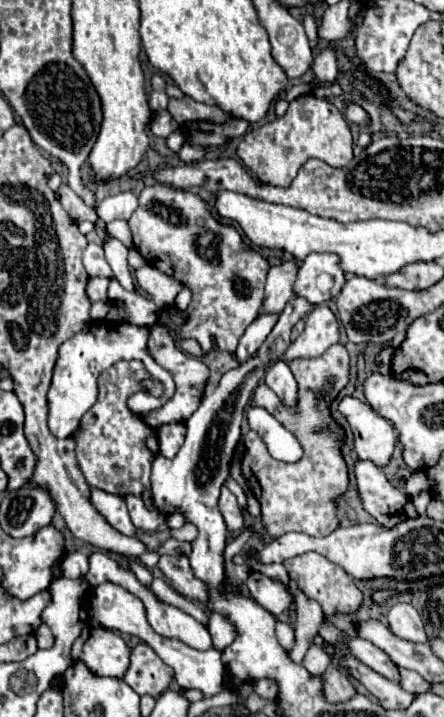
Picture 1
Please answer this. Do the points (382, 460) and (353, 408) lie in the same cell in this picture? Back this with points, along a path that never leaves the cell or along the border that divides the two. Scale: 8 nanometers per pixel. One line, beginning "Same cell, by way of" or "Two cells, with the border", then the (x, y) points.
Same cell, by way of (375, 433)

